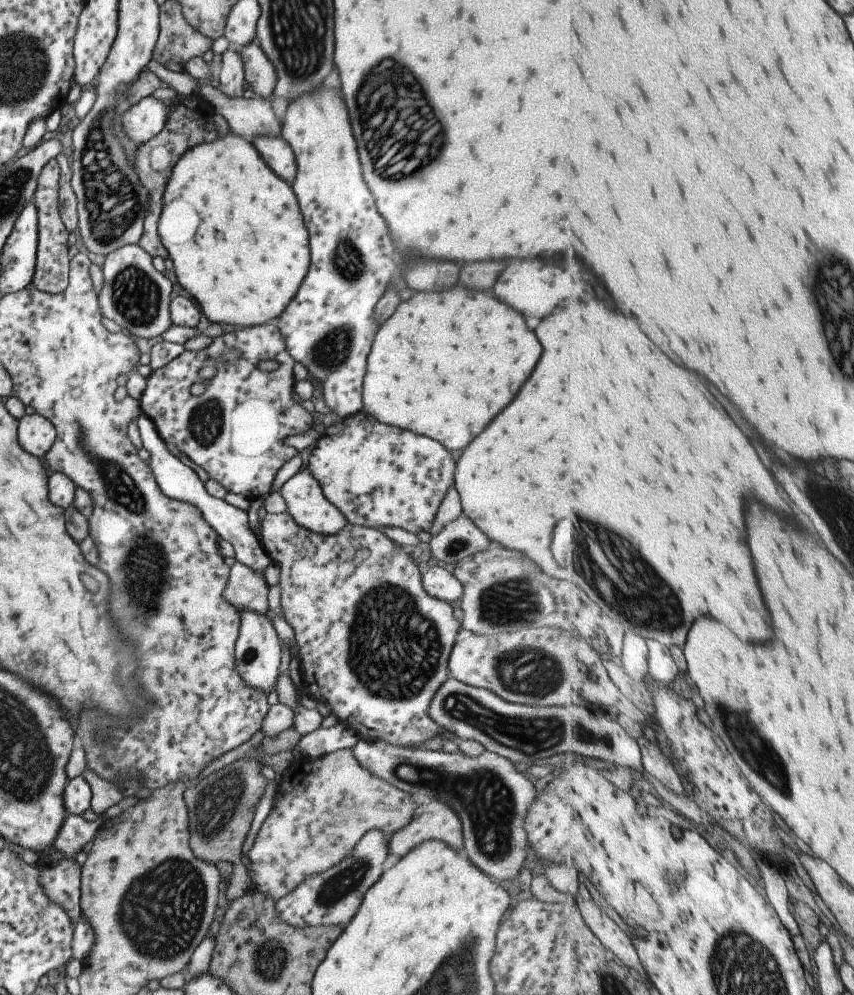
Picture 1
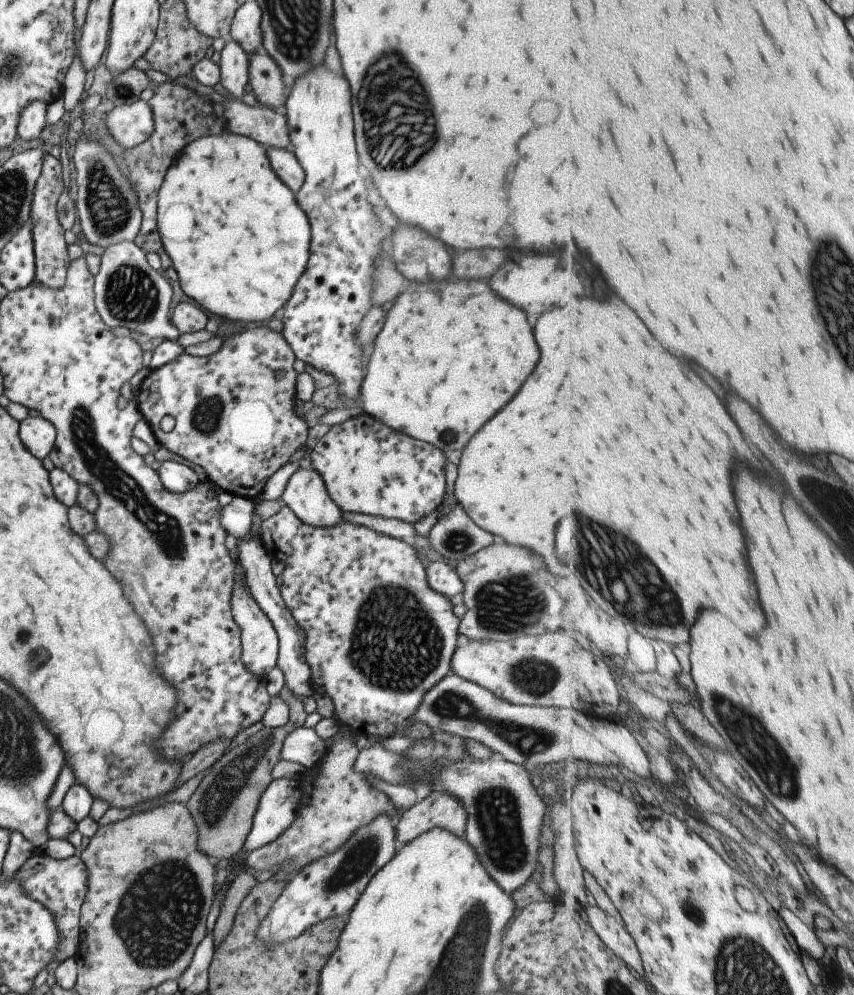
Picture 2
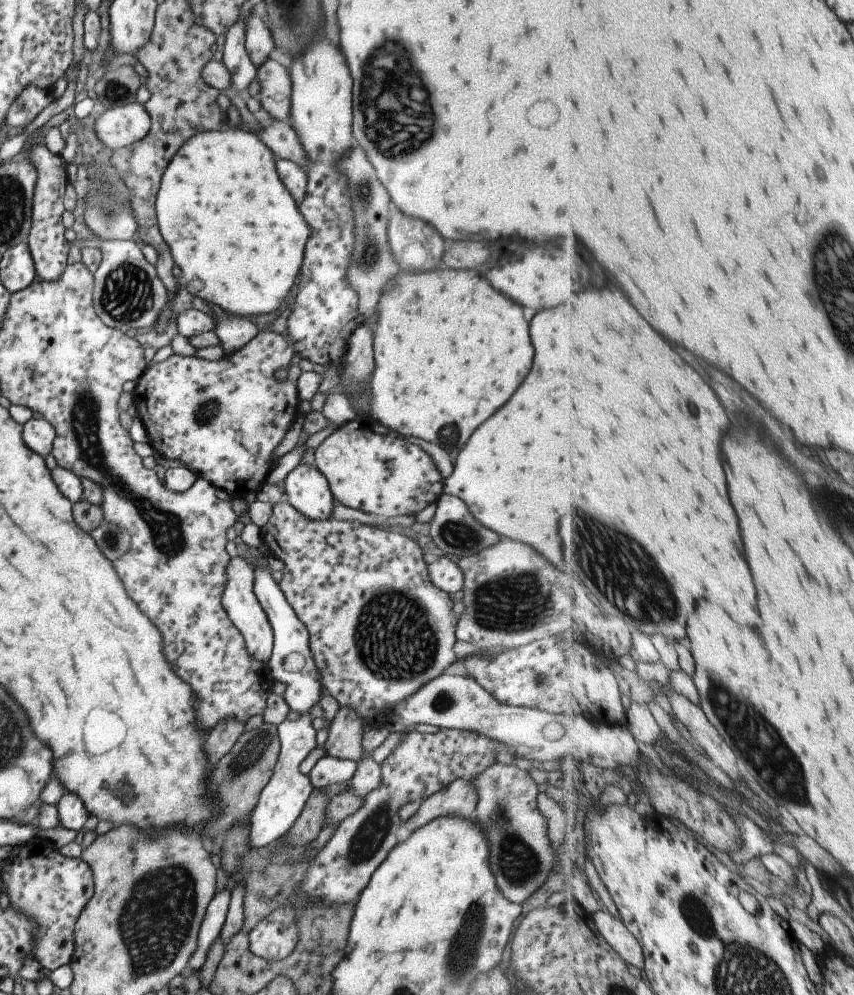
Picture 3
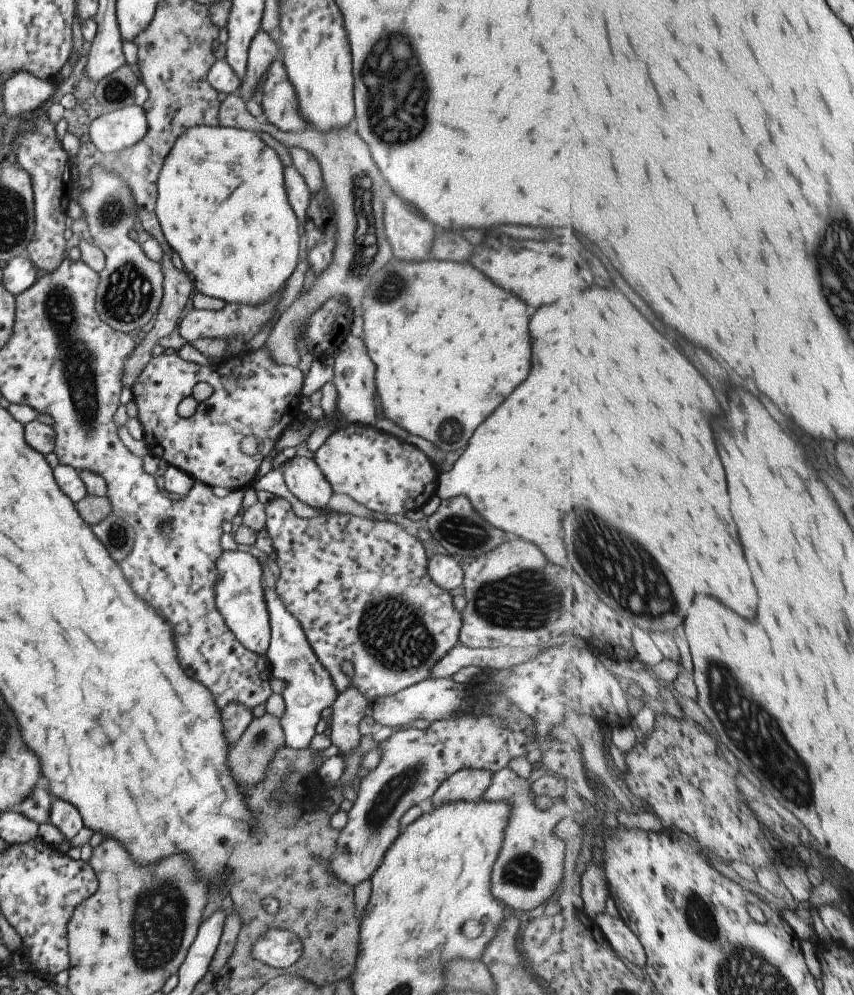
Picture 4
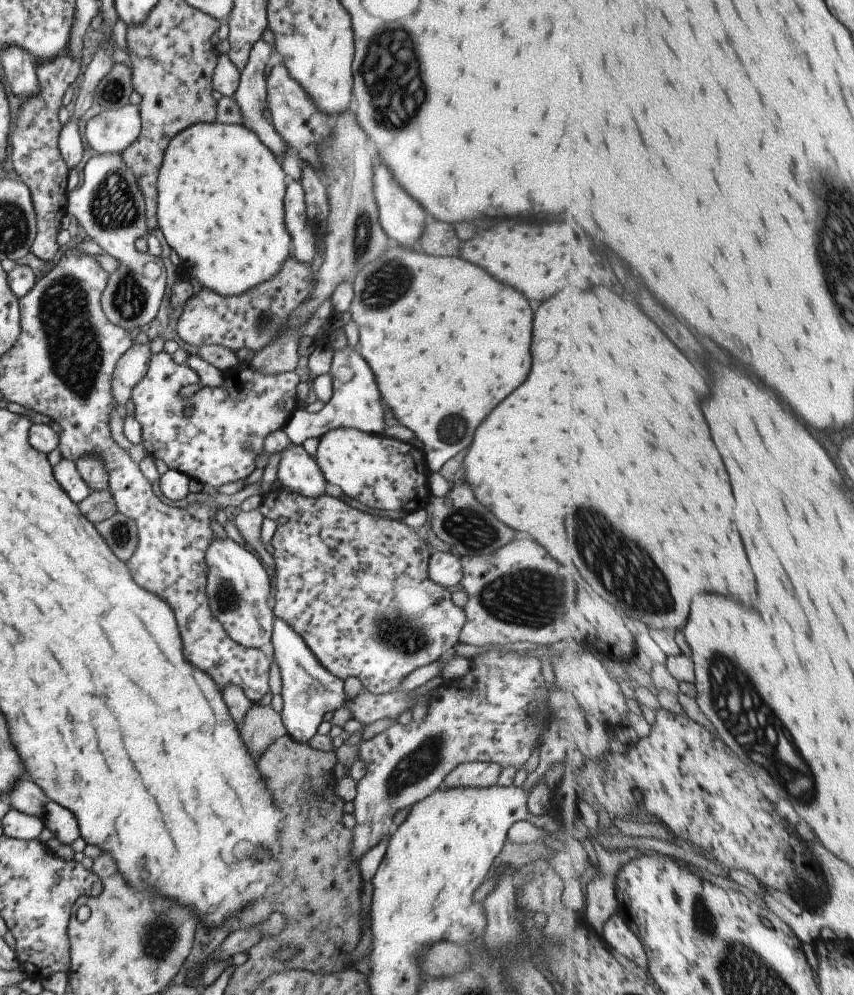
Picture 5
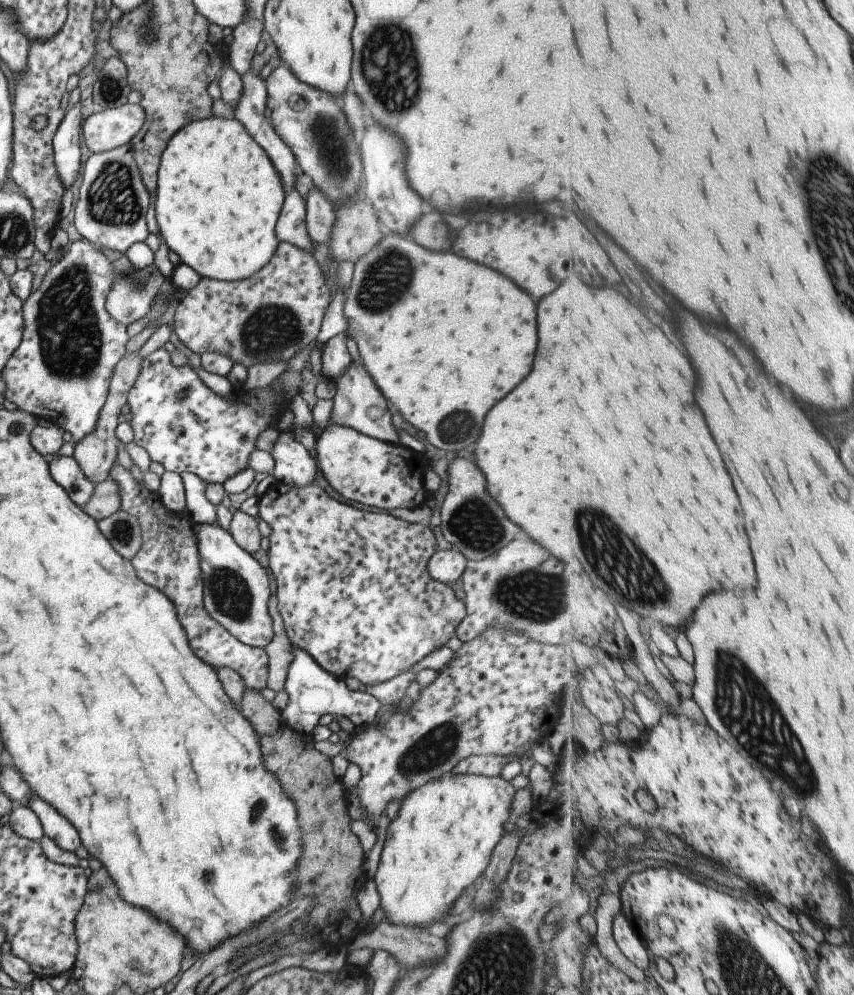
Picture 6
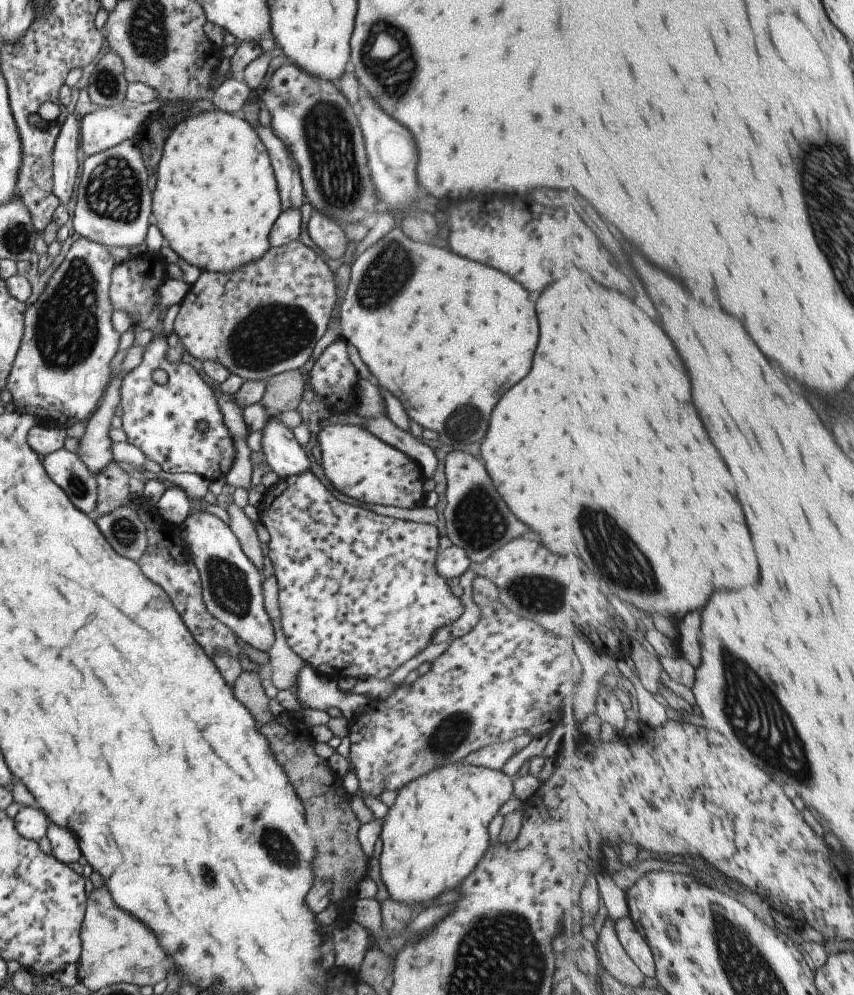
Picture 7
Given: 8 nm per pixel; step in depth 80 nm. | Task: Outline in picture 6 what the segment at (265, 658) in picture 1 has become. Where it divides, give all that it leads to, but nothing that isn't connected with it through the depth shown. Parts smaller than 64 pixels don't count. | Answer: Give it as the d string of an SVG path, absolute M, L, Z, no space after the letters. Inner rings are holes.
M199 523L194 530L200 560L202 599L207 614L228 630L239 642L261 649L271 640L268 613L269 580L260 558L245 552L218 523Z

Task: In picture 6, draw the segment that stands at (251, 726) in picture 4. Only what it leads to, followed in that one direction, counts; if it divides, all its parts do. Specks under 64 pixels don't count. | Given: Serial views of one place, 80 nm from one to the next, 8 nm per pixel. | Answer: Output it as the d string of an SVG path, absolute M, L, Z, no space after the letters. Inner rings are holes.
M243 689L239 709L258 738L275 732L281 722L279 711L259 691L253 689Z

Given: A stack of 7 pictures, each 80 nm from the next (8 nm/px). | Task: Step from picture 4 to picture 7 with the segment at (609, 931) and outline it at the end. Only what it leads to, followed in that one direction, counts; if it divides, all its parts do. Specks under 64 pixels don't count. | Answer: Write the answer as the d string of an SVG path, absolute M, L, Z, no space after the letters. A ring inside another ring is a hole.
M625 917L616 921L616 931L619 940L623 943L628 955L635 961L645 976L656 978L656 960L647 942L647 939L639 930L631 917Z

